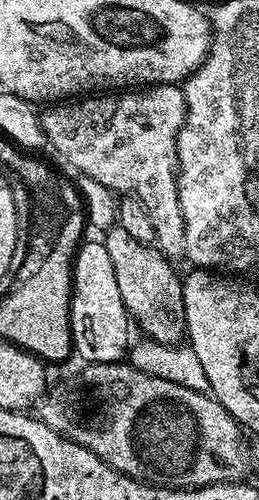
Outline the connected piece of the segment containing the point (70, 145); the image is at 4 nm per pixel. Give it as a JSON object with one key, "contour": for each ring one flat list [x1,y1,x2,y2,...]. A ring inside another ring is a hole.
{"contour":[[155,84,144,90,121,90,116,94,89,94,84,98,57,102,46,108,49,109,40,113,40,121,48,140,48,147,54,148,71,167,78,168,76,171,80,175,95,178,95,182,103,182,103,186,107,186,115,194,128,194,132,199,138,200,151,218,156,247,169,258,180,257,185,251,185,223,183,222,183,210,179,210,179,190,177,189,177,135,185,121,184,91,175,84]]}

